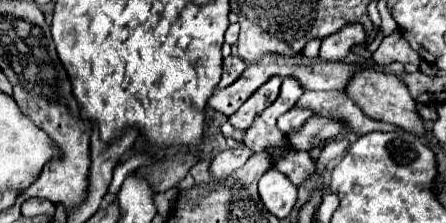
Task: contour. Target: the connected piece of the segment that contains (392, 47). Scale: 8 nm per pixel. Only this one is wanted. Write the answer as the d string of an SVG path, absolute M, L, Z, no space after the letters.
M394 31L392 35L384 37L380 47L374 51L372 59L378 65L390 65L394 61L398 63L414 63L420 65L420 55L416 51L412 51L412 47L408 45L408 41L400 35L400 31Z

